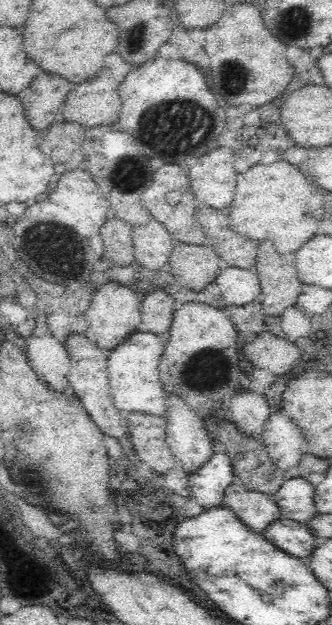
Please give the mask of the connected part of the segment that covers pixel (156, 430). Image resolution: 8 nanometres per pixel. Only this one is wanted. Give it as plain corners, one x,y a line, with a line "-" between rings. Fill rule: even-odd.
131,413
126,421
138,460
160,475
167,474
177,462
166,441
166,417

